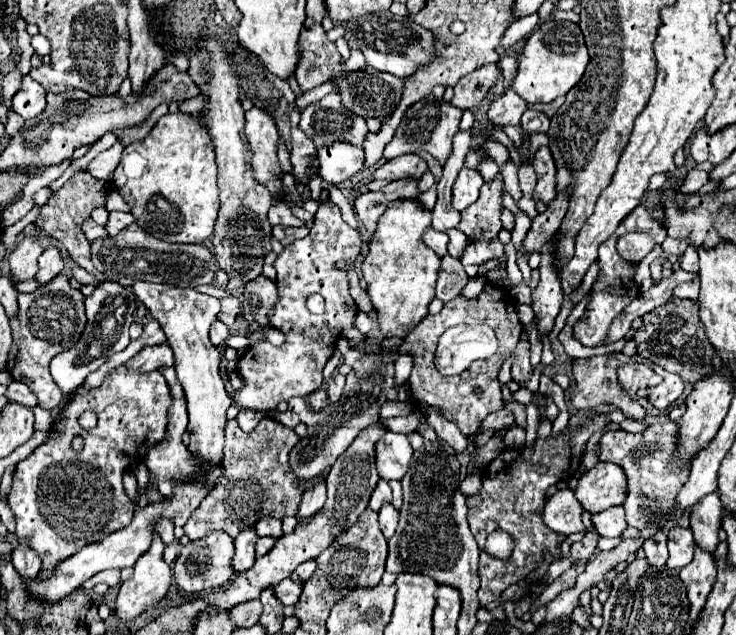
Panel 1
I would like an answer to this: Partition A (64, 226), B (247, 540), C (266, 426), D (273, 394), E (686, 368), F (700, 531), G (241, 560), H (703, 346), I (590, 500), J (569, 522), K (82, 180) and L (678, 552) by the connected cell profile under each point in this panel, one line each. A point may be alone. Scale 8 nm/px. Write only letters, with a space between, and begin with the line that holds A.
A K
B G
C
D
E H
F
I
J
L

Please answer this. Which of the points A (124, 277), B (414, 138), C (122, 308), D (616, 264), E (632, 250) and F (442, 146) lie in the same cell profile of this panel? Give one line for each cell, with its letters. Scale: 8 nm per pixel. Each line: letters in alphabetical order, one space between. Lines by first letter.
A
B F
C
D
E

